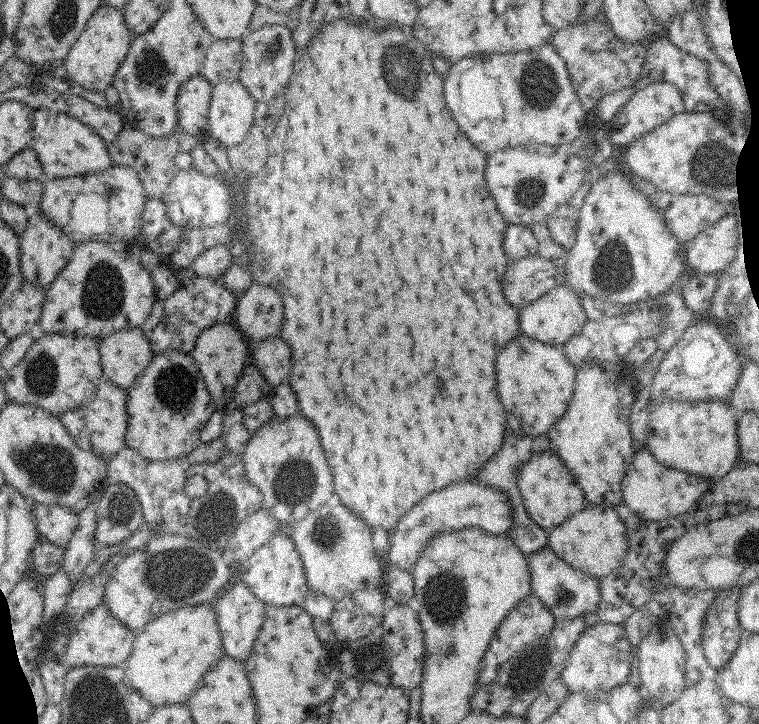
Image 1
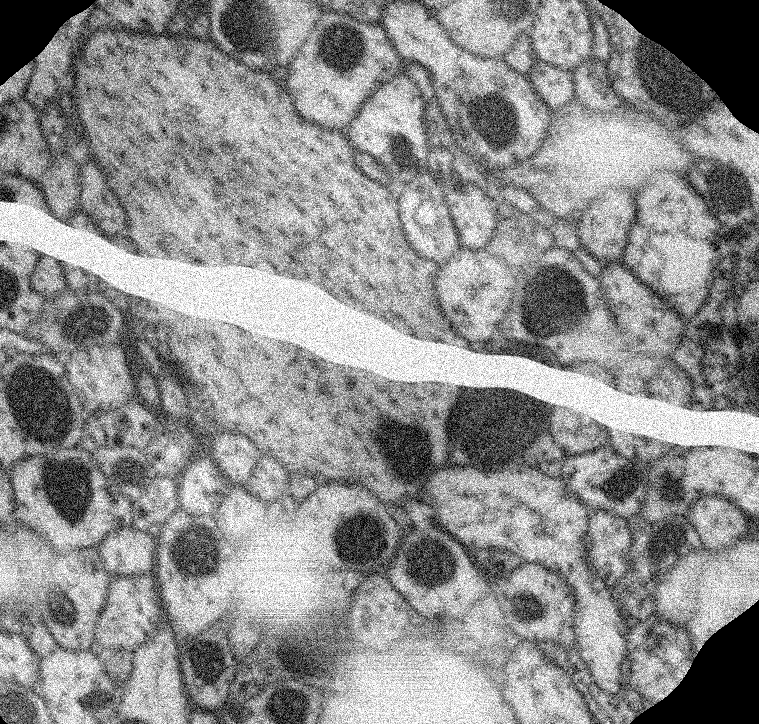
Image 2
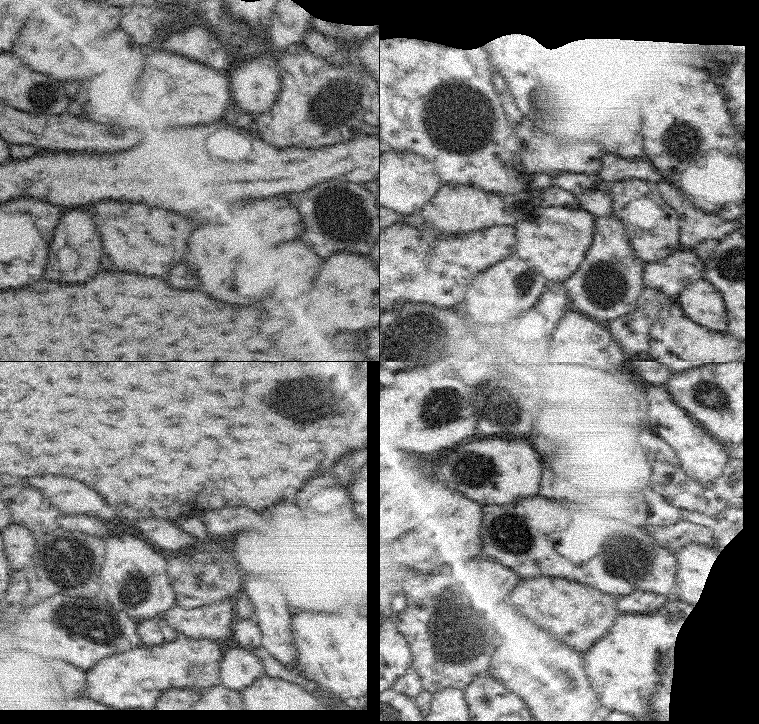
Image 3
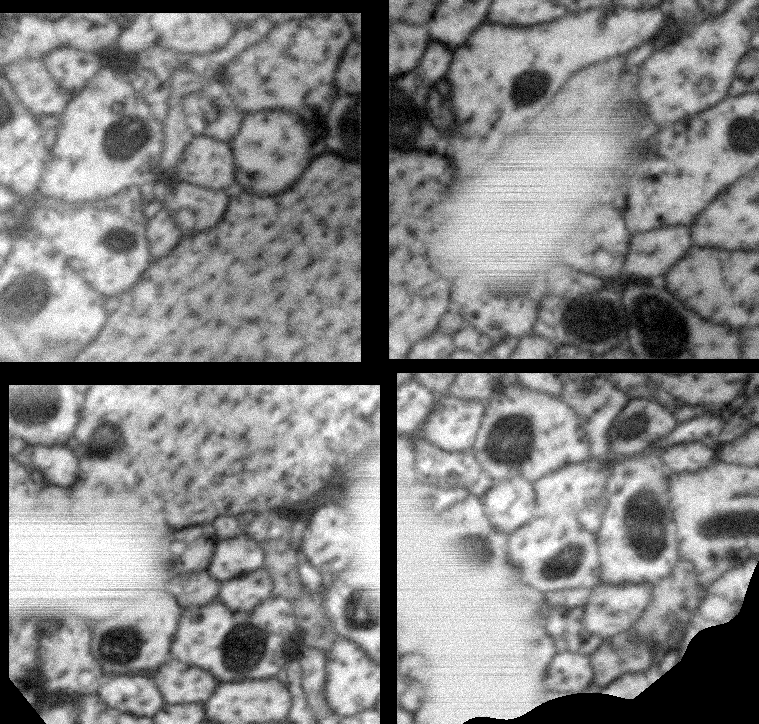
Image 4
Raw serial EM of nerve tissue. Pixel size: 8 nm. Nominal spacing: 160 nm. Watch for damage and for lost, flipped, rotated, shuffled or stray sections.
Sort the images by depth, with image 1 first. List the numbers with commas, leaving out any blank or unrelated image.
1, 4, 2, 3

